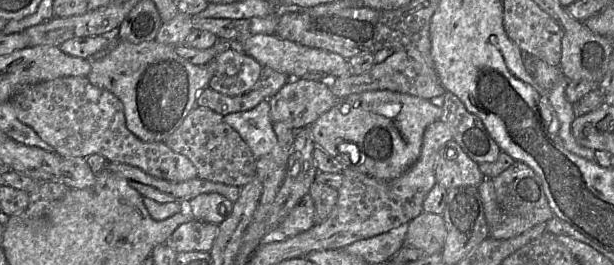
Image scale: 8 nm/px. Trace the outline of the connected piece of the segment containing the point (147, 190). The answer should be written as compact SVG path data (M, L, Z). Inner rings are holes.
M107 162L104 170L124 177L129 185L143 197L159 203L174 202L186 204L192 198L204 193L218 193L232 202L240 195L240 187L212 182L201 178L173 183L155 178L138 167L119 162Z

